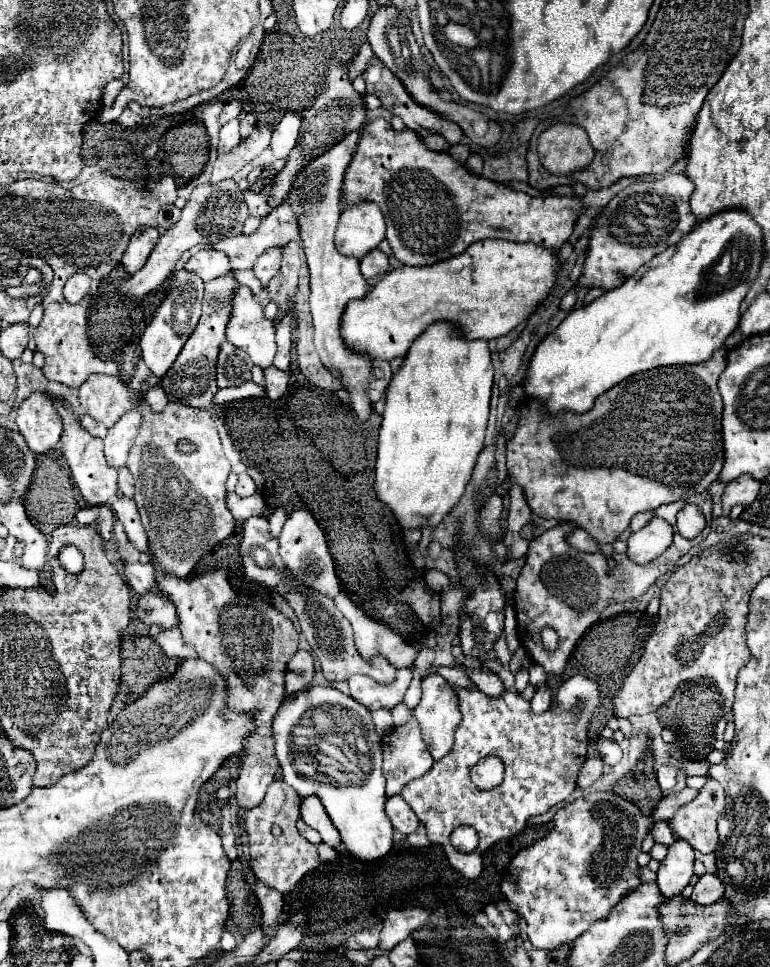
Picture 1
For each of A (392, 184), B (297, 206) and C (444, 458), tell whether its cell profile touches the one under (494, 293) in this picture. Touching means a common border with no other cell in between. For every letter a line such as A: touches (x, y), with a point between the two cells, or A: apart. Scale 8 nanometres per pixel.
A: touches (482, 240)
B: touches (341, 335)
C: touches (448, 325)

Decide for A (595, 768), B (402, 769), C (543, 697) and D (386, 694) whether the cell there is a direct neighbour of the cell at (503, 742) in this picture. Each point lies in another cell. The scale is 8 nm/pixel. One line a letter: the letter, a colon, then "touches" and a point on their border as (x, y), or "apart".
A: touches (579, 771)
B: touches (419, 777)
C: touches (534, 711)
D: apart

